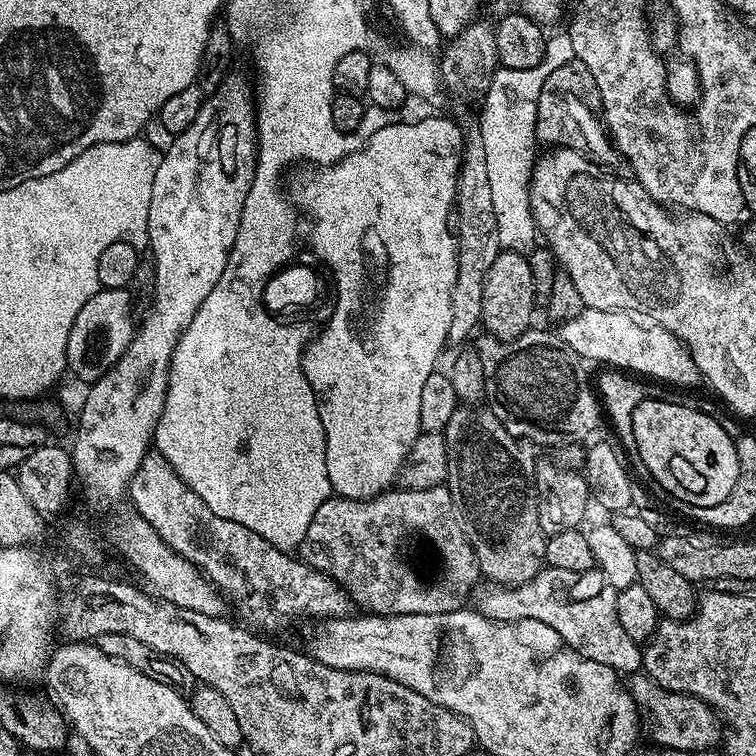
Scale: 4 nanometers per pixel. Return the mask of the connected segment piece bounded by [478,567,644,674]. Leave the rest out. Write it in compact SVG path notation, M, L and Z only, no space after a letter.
M545 567L528 584L492 586L481 598L478 611L492 622L535 622L554 626L568 647L594 662L608 664L617 674L641 671L644 654L641 645L618 623L617 589L600 586L593 596L580 596L581 573Z

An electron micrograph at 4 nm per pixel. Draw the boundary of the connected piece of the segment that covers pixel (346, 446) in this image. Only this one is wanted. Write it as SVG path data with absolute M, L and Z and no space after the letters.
M428 116L425 120L414 121L413 124L388 124L385 128L378 129L365 142L364 148L357 147L341 160L321 167L316 170L320 172L312 172L300 180L299 207L303 211L305 208L309 218L316 223L316 229L312 232L312 252L322 263L328 264L329 270L336 275L336 312L328 319L327 324L319 329L320 333L317 336L315 333L314 338L309 339L308 347L304 350L304 373L314 390L320 421L324 427L326 474L332 483L333 493L339 499L370 500L381 492L389 491L399 477L406 454L410 454L414 442L420 437L422 385L432 372L437 371L436 359L439 358L440 351L446 348L450 334L450 294L454 294L454 282L458 274L456 237L450 227L450 221L456 207L456 187L460 163L464 157L465 135L465 131L461 131L448 116Z

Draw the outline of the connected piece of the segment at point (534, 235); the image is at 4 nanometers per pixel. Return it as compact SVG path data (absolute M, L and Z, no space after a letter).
M560 30L557 36L549 35L539 64L530 66L526 70L514 70L503 66L497 67L496 73L492 75L492 85L488 87L487 93L483 97L484 113L480 116L481 124L484 126L498 126L498 134L494 135L492 140L490 138L490 155L486 158L486 172L492 172L492 184L496 184L494 218L498 221L498 242L501 249L506 251L527 254L537 247L538 229L534 222L534 214L530 206L530 194L528 193L534 163L532 151L538 148L536 139L536 103L548 75L554 70L558 70L558 66L562 66L574 59L573 50L574 42L570 42L567 31Z

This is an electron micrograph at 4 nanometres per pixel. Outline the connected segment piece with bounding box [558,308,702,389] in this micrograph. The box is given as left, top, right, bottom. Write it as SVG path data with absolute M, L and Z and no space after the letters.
M585 308L577 317L561 323L558 335L564 339L566 346L570 346L570 350L588 362L601 360L604 366L627 370L637 377L681 389L691 389L702 380L691 354L677 336L662 326L645 322L627 312Z

